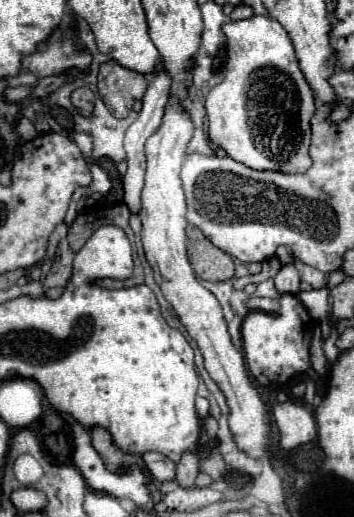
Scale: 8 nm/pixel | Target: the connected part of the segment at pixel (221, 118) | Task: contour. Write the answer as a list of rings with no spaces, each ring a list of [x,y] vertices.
[[[253,16],[249,20],[237,20],[237,22],[229,22],[223,26],[223,32],[227,36],[227,76],[225,80],[215,86],[209,96],[207,96],[207,102],[205,102],[205,108],[207,108],[207,118],[209,118],[209,140],[219,146],[221,150],[225,150],[225,154],[253,170],[279,170],[279,172],[285,172],[285,174],[303,174],[311,168],[311,156],[309,156],[309,144],[311,144],[311,118],[313,118],[313,112],[315,112],[315,98],[313,98],[313,90],[309,88],[301,68],[299,68],[299,60],[295,56],[295,48],[291,44],[291,38],[287,34],[287,30],[275,22],[273,26],[273,20],[271,16]]]

